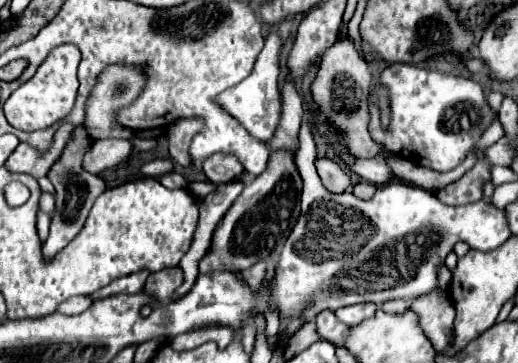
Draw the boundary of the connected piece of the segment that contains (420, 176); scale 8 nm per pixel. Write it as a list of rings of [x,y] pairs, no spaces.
[[[469,153],[466,159],[460,164],[460,167],[456,167],[454,171],[448,171],[448,173],[436,173],[434,169],[420,167],[420,165],[410,163],[410,161],[404,161],[404,159],[394,159],[394,161],[390,163],[390,167],[392,167],[392,171],[396,173],[396,177],[402,179],[402,181],[414,183],[414,185],[424,187],[424,189],[428,189],[428,191],[440,191],[442,187],[458,181],[464,173],[472,169],[477,161],[478,159],[475,154]]]

